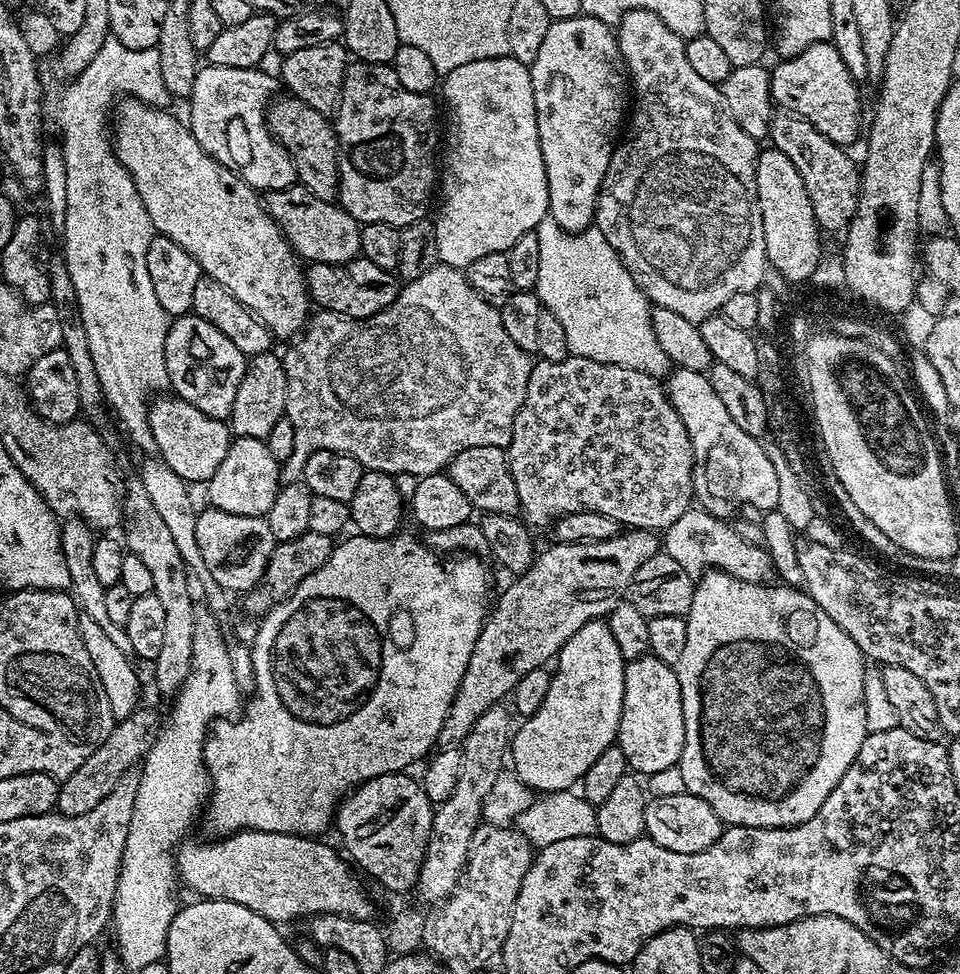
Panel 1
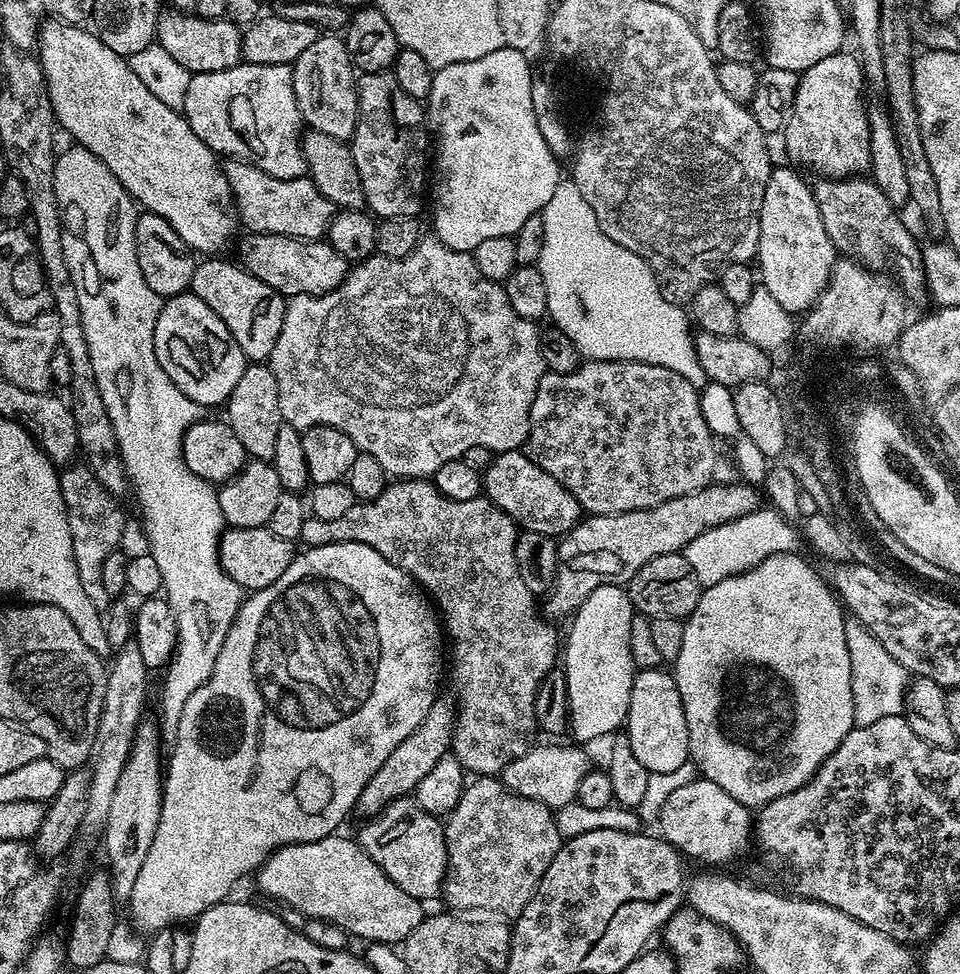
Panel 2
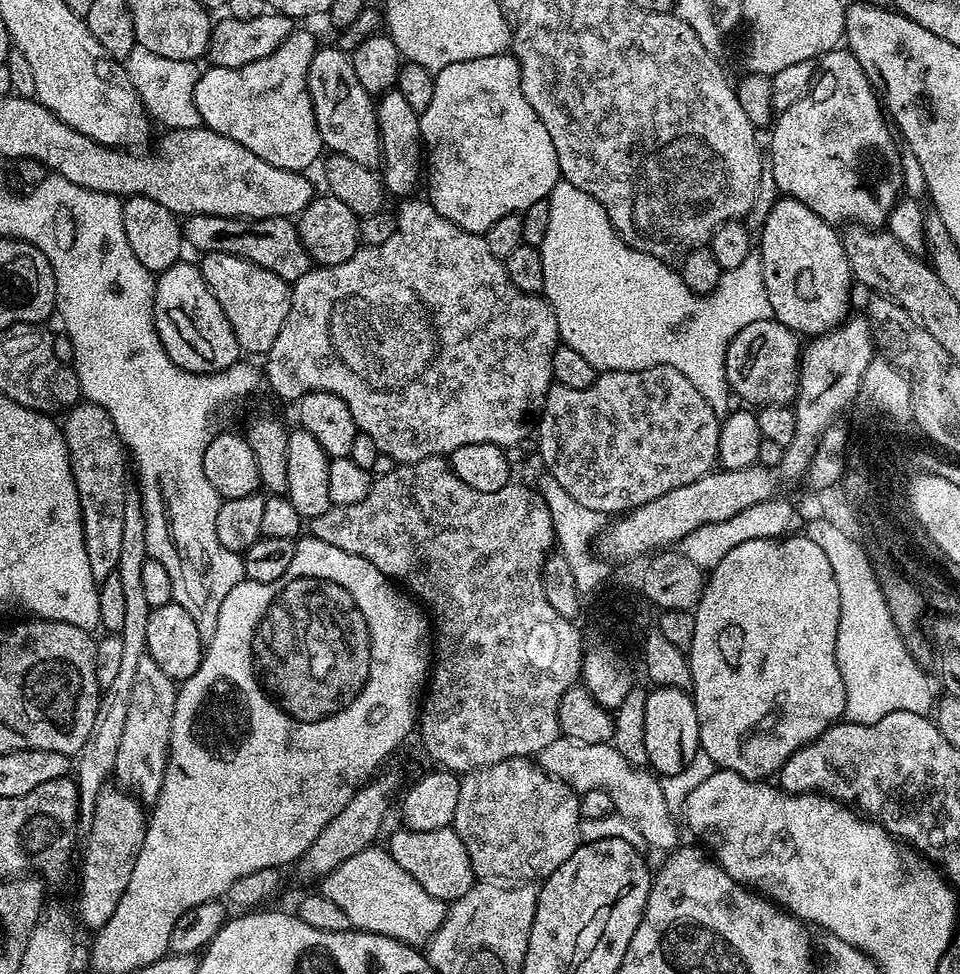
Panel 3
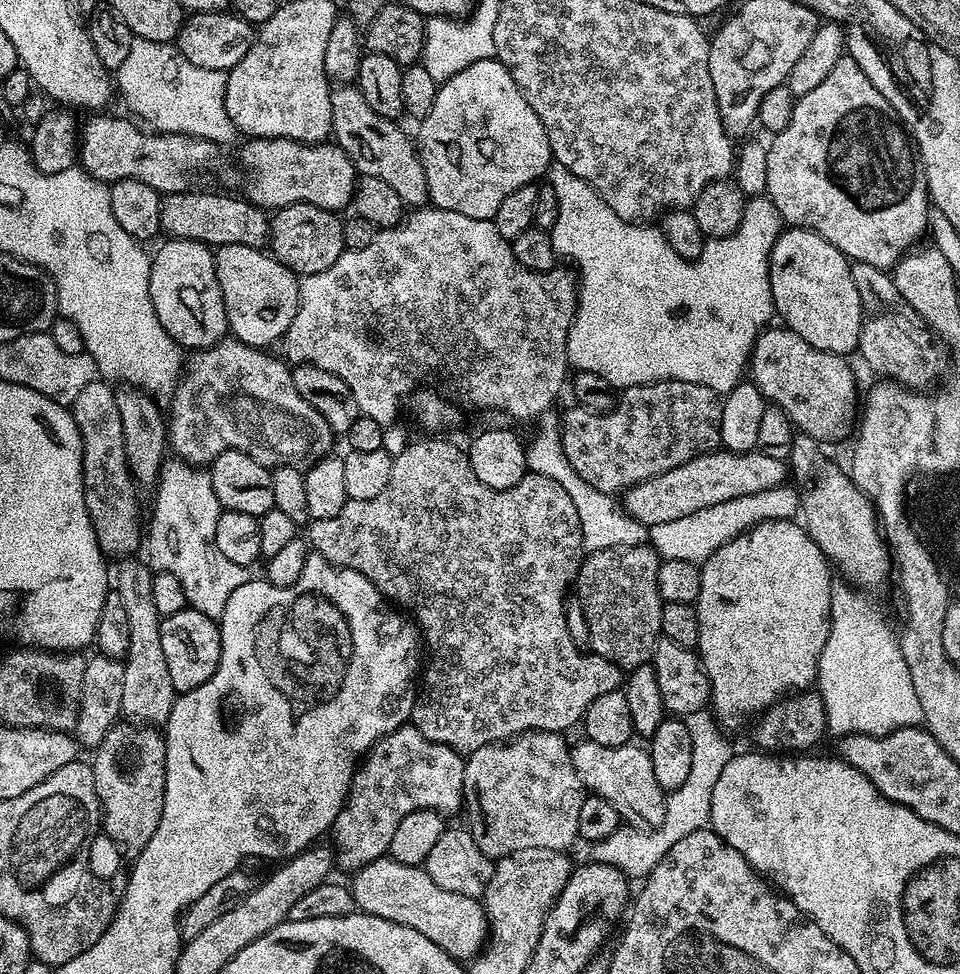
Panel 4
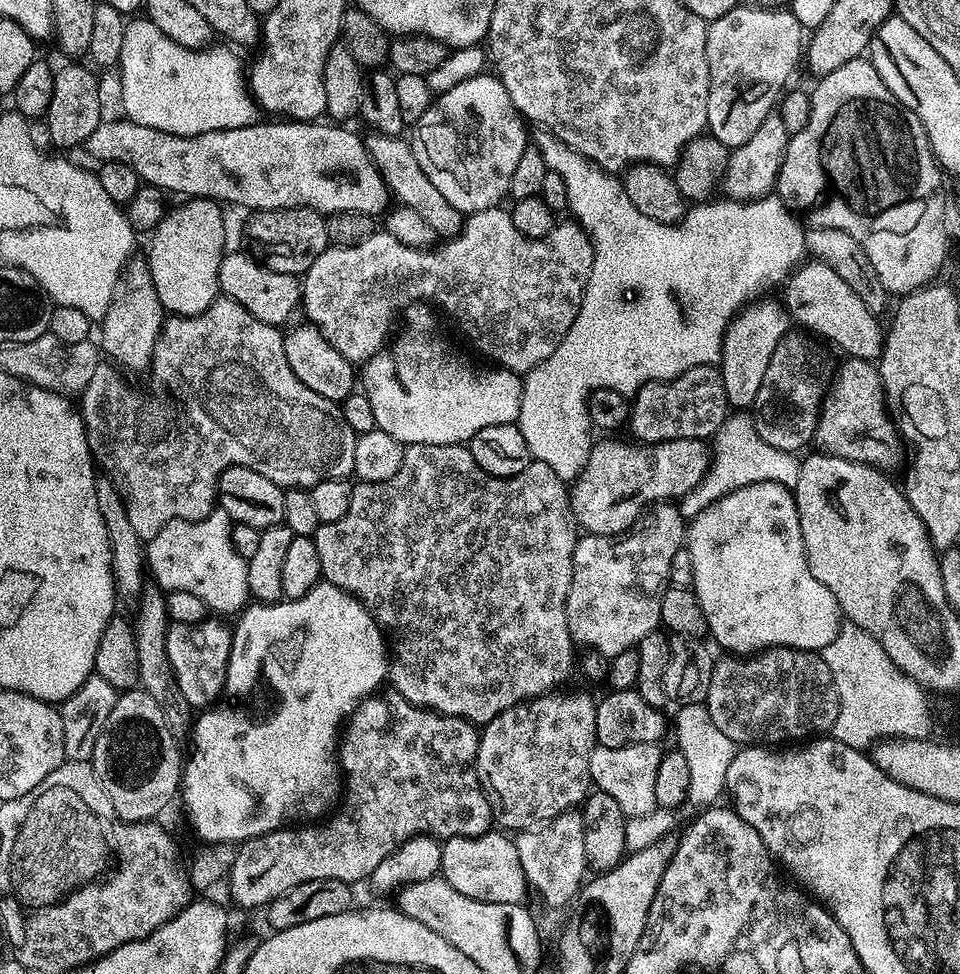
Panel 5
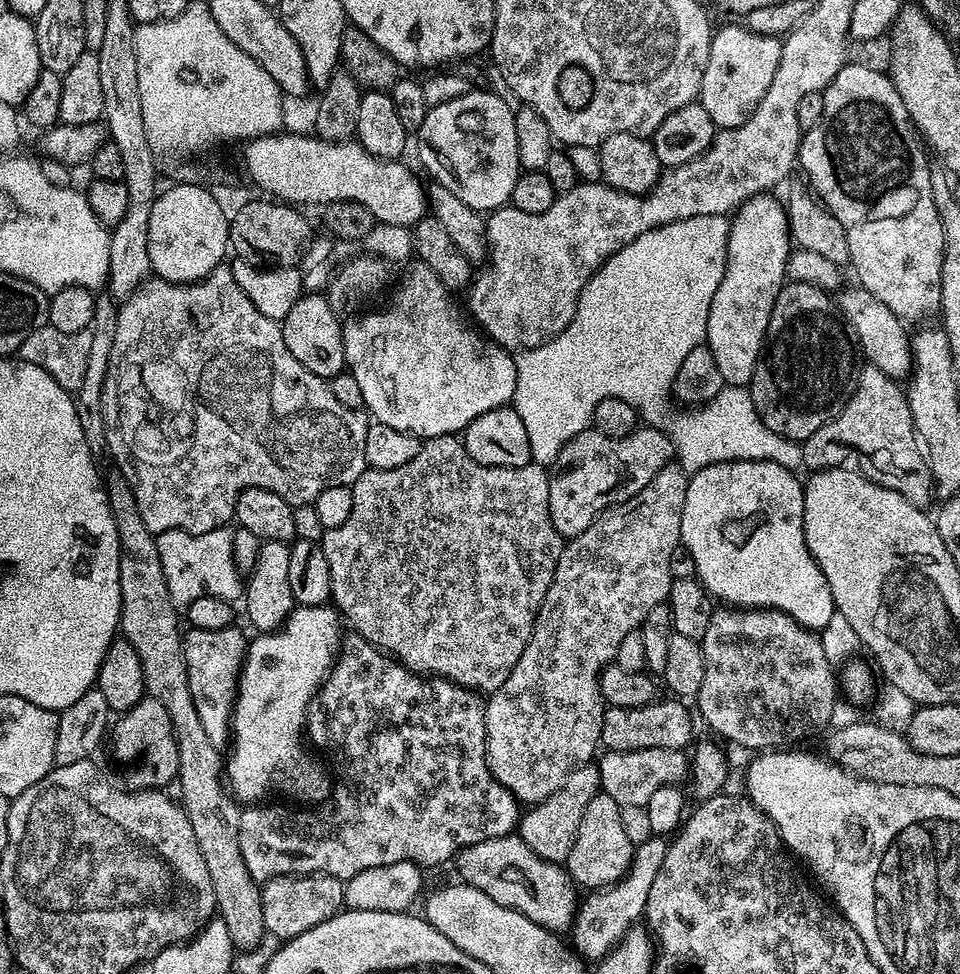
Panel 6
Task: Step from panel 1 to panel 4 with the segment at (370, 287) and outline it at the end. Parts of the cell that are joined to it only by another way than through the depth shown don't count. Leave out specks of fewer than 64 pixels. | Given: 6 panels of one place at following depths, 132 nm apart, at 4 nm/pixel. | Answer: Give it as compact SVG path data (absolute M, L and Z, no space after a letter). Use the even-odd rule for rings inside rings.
M170 192L160 197L160 231L173 240L197 240L209 246L237 244L264 248L270 216L247 198L219 196L216 192Z

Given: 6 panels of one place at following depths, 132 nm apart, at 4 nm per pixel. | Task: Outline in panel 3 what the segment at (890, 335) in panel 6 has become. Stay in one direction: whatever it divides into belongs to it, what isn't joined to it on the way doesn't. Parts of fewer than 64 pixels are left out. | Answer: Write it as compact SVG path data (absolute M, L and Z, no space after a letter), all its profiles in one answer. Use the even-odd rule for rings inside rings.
M780 198L769 210L760 236L758 232L758 255L762 262L762 274L766 282L766 294L770 298L772 316L778 323L786 325L791 332L804 338L821 336L844 323L849 315L848 295L854 289L854 277L844 253L841 233L833 225L818 218L818 214L814 214L814 210L810 210L802 202Z

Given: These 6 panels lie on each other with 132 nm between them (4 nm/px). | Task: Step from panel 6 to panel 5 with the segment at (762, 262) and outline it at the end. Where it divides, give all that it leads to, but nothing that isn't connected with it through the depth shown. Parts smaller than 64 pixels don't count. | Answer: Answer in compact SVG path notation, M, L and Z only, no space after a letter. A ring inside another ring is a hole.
M753 299L751 304L745 304L736 313L721 343L718 367L722 374L722 386L726 386L728 407L732 410L751 409L754 398L758 398L758 389L762 386L762 378L766 374L766 366L770 366L774 350L790 331L790 317L781 301L760 299Z

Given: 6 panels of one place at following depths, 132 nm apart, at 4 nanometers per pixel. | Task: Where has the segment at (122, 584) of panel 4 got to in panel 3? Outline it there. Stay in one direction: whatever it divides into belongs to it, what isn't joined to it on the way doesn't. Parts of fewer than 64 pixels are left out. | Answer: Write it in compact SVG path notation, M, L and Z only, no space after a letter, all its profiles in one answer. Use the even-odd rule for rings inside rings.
M146 654L142 662L138 662L138 670L134 672L134 691L130 694L130 706L126 713L126 726L122 729L122 743L118 745L114 776L145 806L155 805L166 778L177 691L177 681L158 670L158 662L154 662L154 658Z

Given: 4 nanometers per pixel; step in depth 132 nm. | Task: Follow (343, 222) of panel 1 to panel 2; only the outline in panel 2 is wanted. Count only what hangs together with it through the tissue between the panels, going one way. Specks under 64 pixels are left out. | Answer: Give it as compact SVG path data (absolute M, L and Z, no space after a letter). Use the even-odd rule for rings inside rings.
M229 159L227 163L223 165L224 177L228 179L228 185L232 191L232 203L234 205L234 211L238 217L239 223L244 224L249 233L261 232L262 234L282 234L283 236L289 236L290 238L298 238L299 240L318 240L327 237L328 227L332 225L332 217L334 215L334 209L332 203L326 199L326 197L320 193L318 186L314 186L314 182L308 179L307 175L299 176L298 178L274 178L274 174L266 174L266 170L258 170L258 166L248 164L244 160Z

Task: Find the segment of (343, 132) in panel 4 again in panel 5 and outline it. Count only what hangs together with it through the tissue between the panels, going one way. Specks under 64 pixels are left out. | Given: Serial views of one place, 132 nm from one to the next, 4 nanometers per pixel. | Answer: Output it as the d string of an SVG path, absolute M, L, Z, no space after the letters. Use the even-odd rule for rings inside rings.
M373 131L371 135L372 137L367 137L366 140L368 153L374 166L382 174L389 193L399 203L410 206L410 210L417 212L430 225L430 230L436 232L437 237L447 238L456 235L464 225L465 213L454 210L454 206L450 206L450 202L446 202L446 197L434 187L434 182L426 178L426 170L422 170L422 165L418 163L411 143L400 136L387 136L378 131Z

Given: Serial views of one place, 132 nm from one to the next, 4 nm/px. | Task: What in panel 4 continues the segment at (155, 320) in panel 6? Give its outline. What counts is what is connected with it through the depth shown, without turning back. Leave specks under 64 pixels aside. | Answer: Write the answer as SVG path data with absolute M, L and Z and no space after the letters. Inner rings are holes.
M225 338L219 340L209 348L193 351L191 355L187 357L186 367L180 377L180 382L177 384L175 392L173 392L170 397L170 403L172 403L172 417L170 414L166 420L168 442L171 451L176 451L173 453L175 453L179 459L193 466L208 466L211 465L214 458L218 458L218 454L222 454L226 450L233 448L234 450L242 450L246 454L250 454L250 458L254 458L254 462L262 462L262 466L273 469L280 467L282 464L304 466L321 456L329 455L329 453L333 451L332 439L334 439L334 433L331 426L326 422L326 418L322 418L322 414L318 414L318 410L314 410L314 406L310 406L310 402L306 402L306 398L302 398L302 394L298 394L298 390L294 386L292 368L289 367L283 359L280 361L278 357L271 356L270 353L271 351L263 348L252 348L249 344L243 344L241 340ZM97 378L74 398L70 411L82 438L84 497L98 546L108 558L139 553L136 551L142 548L142 524L140 528L137 489L128 470L128 459L124 457L122 418L118 414L115 391L103 379Z

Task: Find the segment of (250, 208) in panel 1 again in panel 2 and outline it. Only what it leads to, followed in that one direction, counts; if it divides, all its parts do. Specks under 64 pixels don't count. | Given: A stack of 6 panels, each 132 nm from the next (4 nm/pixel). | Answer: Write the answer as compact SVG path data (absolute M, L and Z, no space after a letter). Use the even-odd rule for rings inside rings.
M51 18L45 19L39 25L38 59L44 71L46 86L48 87L48 97L56 115L57 125L63 131L65 128L76 139L73 141L79 147L90 150L90 154L94 154L99 158L108 167L110 174L114 174L114 178L118 178L120 186L131 194L133 200L136 201L143 211L158 214L158 218L166 218L166 222L170 222L170 226L174 226L174 230L178 230L178 238L182 238L182 242L186 242L186 246L192 249L193 253L223 253L220 251L231 242L232 235L234 235L234 240L234 237L237 235L236 228L238 229L238 217L232 203L232 191L228 185L228 179L224 177L223 167L219 163L216 165L216 160L218 161L217 153L210 151L206 146L206 142L202 142L202 138L198 138L198 134L194 134L194 130L190 130L187 118L177 109L166 106L166 102L161 102L158 98L154 98L154 94L150 94L150 89L142 83L142 78L138 78L138 74L134 74L131 63L125 57L114 54L114 50L110 50L110 46L103 44L95 32L87 27L79 24L63 24L61 20Z

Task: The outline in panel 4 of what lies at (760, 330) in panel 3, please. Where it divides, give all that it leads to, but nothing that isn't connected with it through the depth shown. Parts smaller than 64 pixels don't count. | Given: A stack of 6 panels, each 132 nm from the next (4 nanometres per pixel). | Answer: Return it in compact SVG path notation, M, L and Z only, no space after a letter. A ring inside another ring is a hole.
M769 326L757 336L750 357L751 383L769 405L785 412L803 435L821 442L840 440L858 420L856 376L845 357L818 350L783 326Z

